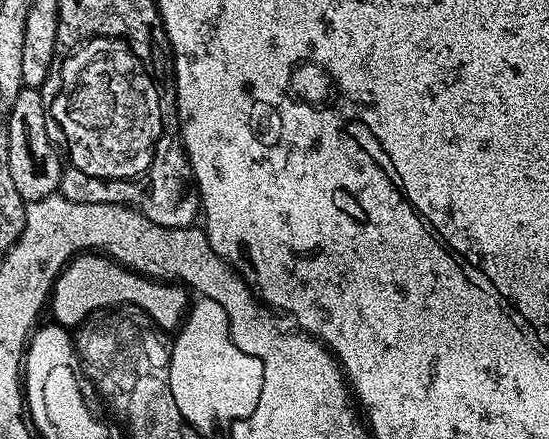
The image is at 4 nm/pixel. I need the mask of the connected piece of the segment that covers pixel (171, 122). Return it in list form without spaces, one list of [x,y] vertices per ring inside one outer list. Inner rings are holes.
[[[167,101],[165,105],[166,138],[159,147],[159,156],[155,161],[150,178],[144,179],[138,186],[118,183],[114,187],[105,187],[98,180],[87,179],[85,173],[77,173],[74,169],[67,169],[67,183],[59,183],[58,194],[69,201],[78,203],[117,203],[124,207],[133,207],[141,212],[149,221],[162,227],[189,227],[200,218],[201,203],[198,198],[183,199],[187,195],[187,183],[192,182],[191,162],[187,159],[183,149],[183,140],[177,130],[177,112],[174,102]]]

